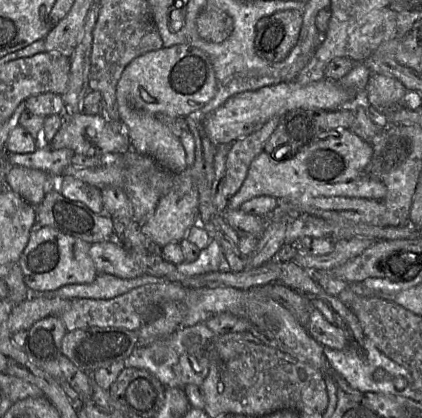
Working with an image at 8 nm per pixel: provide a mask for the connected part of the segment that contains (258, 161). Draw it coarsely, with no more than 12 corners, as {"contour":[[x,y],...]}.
{"contour":[[344,128],[286,160],[262,151],[226,208],[261,195],[289,205],[382,201],[370,143]]}

